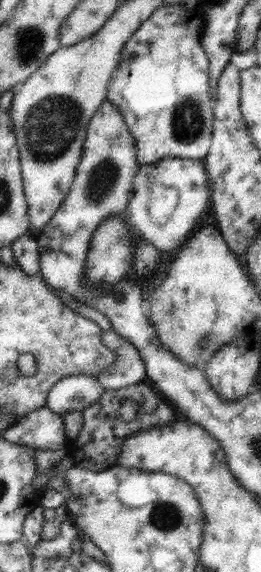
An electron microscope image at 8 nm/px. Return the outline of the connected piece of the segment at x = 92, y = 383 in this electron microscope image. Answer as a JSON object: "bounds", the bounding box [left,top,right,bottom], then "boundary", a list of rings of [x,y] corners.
{"bounds":[45,375,105,416],"boundary":[[[68,375],[52,385],[45,408],[61,416],[71,411],[83,412],[104,391],[105,388],[93,375]]]}

